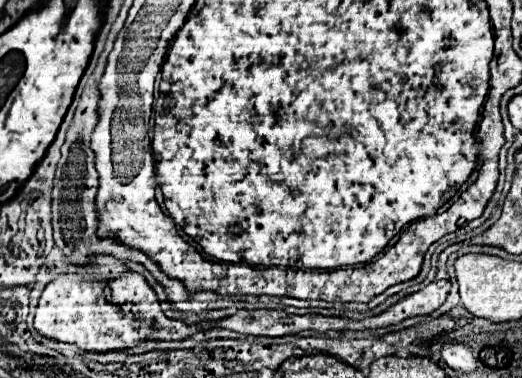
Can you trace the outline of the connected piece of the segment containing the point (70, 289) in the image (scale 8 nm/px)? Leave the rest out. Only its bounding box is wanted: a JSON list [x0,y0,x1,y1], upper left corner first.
[34,274,216,352]

